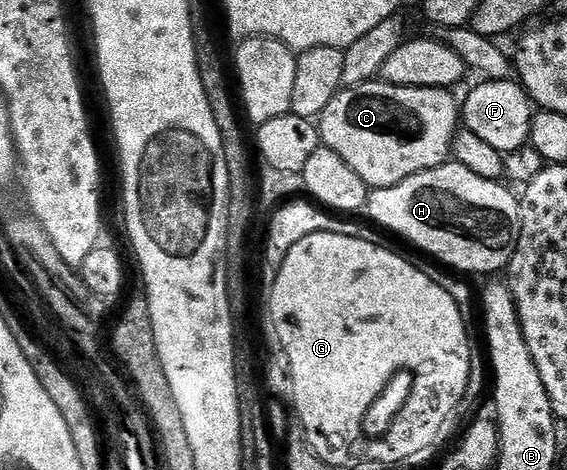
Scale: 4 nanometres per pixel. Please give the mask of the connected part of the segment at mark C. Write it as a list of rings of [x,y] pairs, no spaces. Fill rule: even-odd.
[[[383,80],[367,82],[361,86],[349,86],[341,90],[330,104],[326,104],[326,112],[322,112],[318,119],[320,140],[328,146],[362,180],[370,187],[377,190],[390,188],[402,180],[424,170],[433,170],[449,161],[453,153],[453,143],[462,126],[462,106],[451,89],[439,90],[438,88],[410,88],[409,86],[395,86]]]

